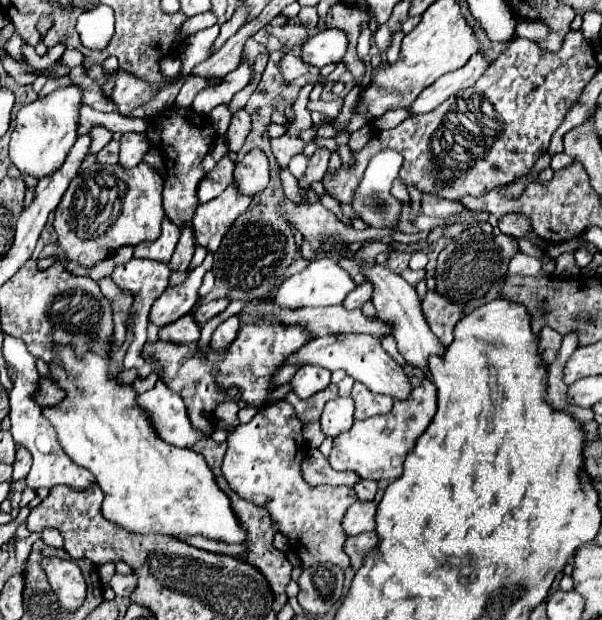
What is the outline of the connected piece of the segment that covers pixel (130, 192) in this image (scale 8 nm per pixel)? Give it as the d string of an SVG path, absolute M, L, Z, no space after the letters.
M140 162L134 168L124 168L120 164L92 164L82 170L64 192L54 218L54 230L58 232L58 244L64 256L72 262L78 262L84 268L96 266L100 260L112 256L122 246L138 246L140 242L154 242L160 236L160 224L164 220L162 212L162 176Z

